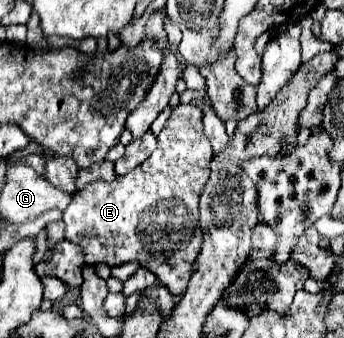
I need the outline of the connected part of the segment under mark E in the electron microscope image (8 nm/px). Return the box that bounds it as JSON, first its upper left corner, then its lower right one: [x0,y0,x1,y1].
[63,104,213,298]

